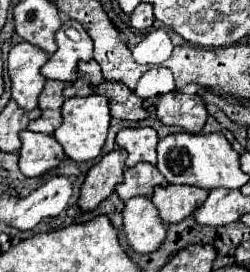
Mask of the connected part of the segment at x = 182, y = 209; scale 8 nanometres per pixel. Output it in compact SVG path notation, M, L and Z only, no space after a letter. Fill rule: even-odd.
M168 185L154 189L152 203L156 205L160 219L166 225L182 221L192 215L196 207L200 207L208 197L206 189L190 187L190 185Z

